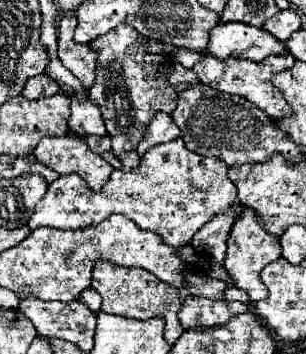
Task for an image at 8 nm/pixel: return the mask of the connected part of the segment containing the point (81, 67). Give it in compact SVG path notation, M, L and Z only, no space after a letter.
M64 16L58 26L58 58L62 64L80 80L80 84L88 90L96 78L96 54L88 44L78 44L72 40L76 26L74 16Z

